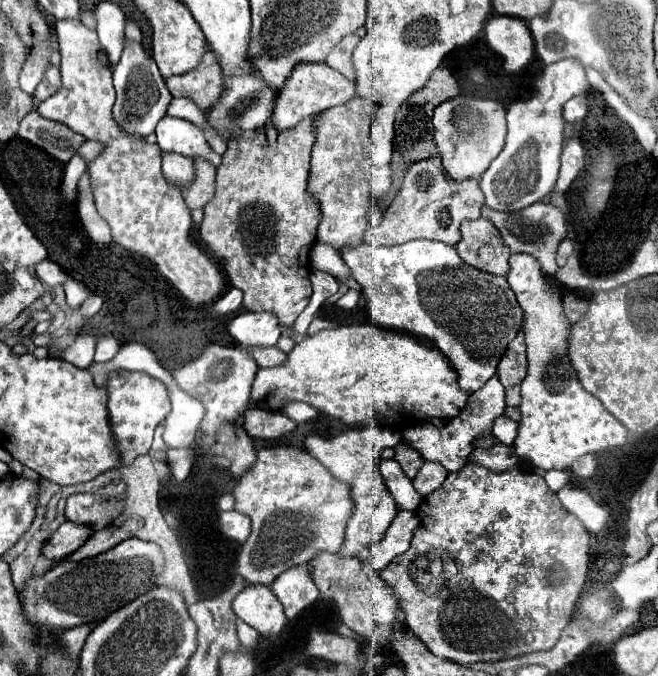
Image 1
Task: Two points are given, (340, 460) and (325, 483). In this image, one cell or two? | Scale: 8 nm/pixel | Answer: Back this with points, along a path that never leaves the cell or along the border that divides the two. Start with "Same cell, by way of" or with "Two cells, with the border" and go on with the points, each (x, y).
Two cells, with the border (304, 446), (307, 452), (310, 452), (319, 462), (322, 462), (337, 480), (342, 480), (351, 489), (354, 508), (351, 519), (347, 522), (345, 534)

